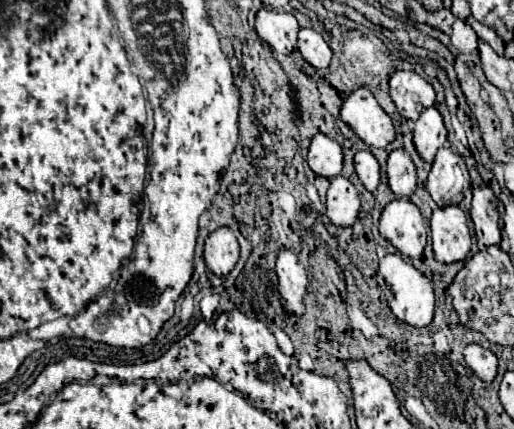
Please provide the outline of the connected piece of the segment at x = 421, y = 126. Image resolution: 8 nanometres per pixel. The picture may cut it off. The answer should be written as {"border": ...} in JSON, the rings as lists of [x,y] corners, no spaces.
{"border":[[[434,106],[426,108],[420,114],[420,118],[414,122],[414,146],[416,146],[416,152],[428,164],[434,160],[438,148],[444,146],[446,136],[448,132],[444,128],[442,116]]]}

